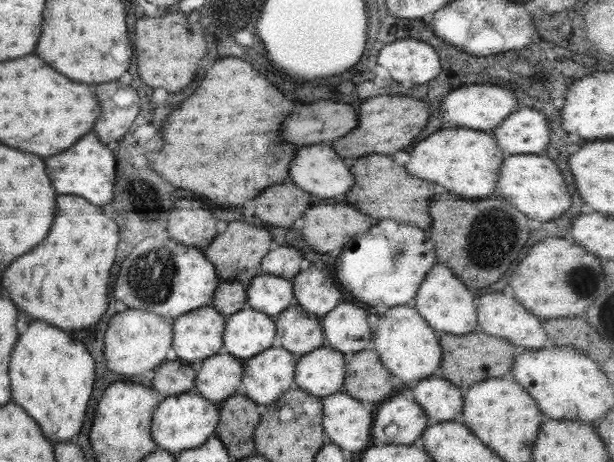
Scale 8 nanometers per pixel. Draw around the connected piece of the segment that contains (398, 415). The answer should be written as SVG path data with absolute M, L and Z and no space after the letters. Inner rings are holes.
M393 395L391 400L382 402L377 408L376 414L373 414L370 436L371 442L375 446L383 444L407 444L418 442L421 432L427 426L427 417L425 411L413 400L405 400L400 395ZM395 424L397 433L393 437L387 437L383 434L383 428Z

